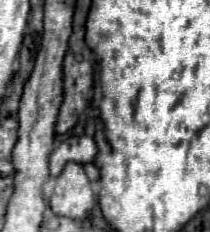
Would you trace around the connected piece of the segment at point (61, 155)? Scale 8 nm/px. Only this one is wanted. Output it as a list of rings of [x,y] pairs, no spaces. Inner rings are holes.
[[[71,136],[63,142],[57,144],[57,148],[51,152],[49,158],[49,174],[59,176],[63,166],[67,162],[77,162],[77,164],[89,164],[97,156],[97,144],[91,136]]]

